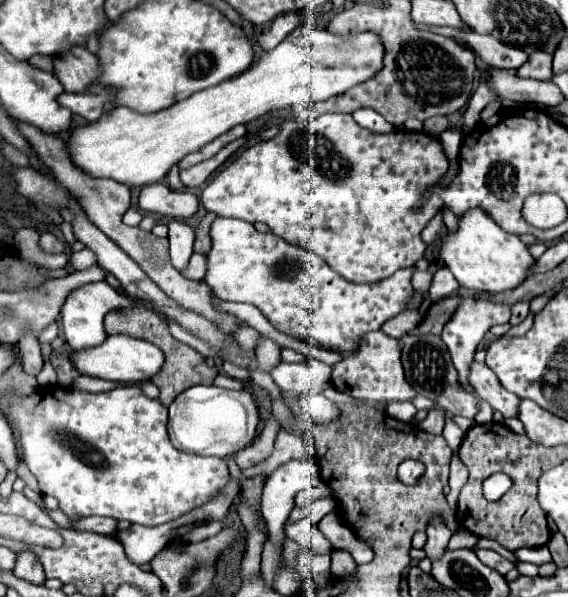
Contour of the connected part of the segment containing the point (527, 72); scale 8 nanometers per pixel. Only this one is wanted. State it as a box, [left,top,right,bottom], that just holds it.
[518,51,552,81]

